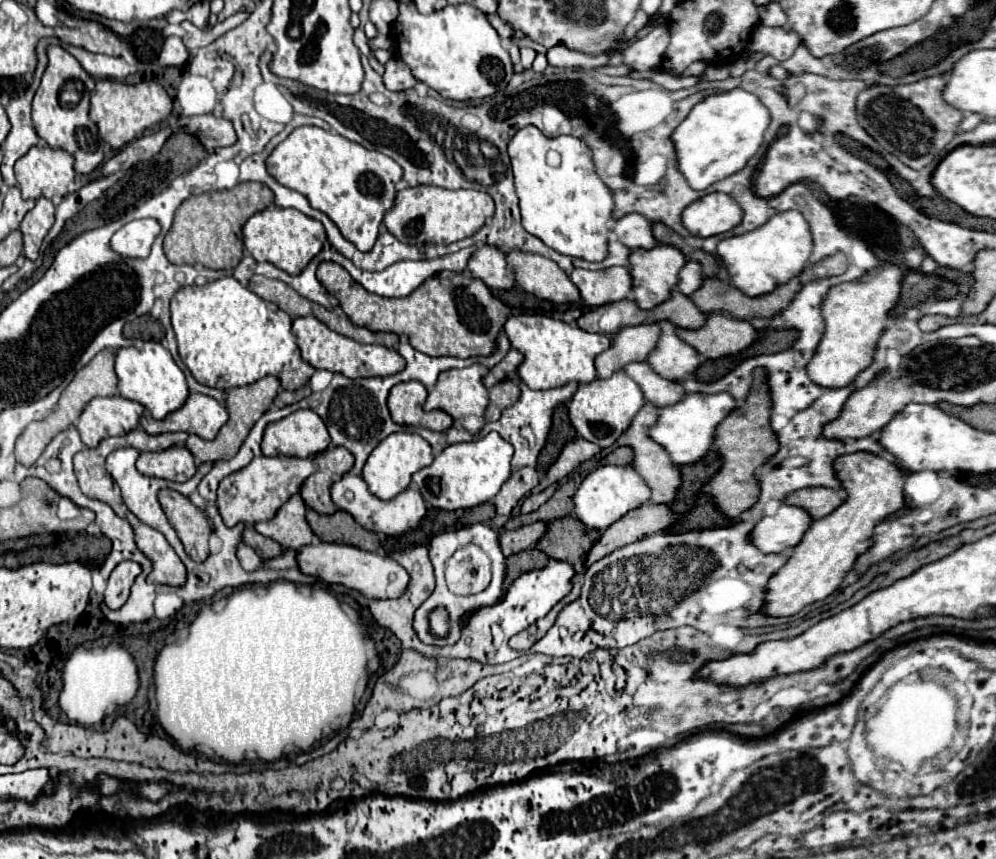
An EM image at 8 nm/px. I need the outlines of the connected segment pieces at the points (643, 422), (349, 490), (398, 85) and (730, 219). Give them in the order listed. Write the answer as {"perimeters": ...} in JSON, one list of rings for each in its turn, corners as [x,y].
{"perimeters":[[[[645,403],[645,405],[639,409],[639,413],[633,417],[633,421],[631,421],[631,425],[627,427],[627,431],[619,437],[619,441],[615,441],[611,447],[603,449],[596,457],[584,462],[584,466],[587,466],[590,472],[599,465],[600,459],[606,457],[613,449],[621,446],[631,447],[633,453],[635,453],[633,467],[635,467],[635,471],[643,477],[643,481],[645,481],[645,483],[649,485],[649,489],[651,489],[651,499],[649,499],[649,503],[661,505],[661,503],[671,503],[671,501],[673,501],[673,497],[675,497],[675,493],[677,493],[677,489],[679,489],[679,485],[681,485],[681,473],[679,473],[679,469],[671,463],[671,459],[667,457],[667,451],[665,451],[661,445],[657,445],[655,441],[651,441],[651,437],[647,435],[647,429],[649,429],[655,421],[657,421],[657,407],[651,405],[651,403]]],[[[345,473],[339,481],[335,481],[331,485],[331,499],[337,505],[337,509],[343,509],[343,511],[351,513],[353,519],[359,525],[363,525],[369,531],[375,531],[375,533],[379,531],[379,533],[385,533],[385,535],[401,535],[407,529],[417,527],[419,521],[427,513],[423,497],[421,497],[421,493],[415,487],[407,487],[395,499],[383,501],[383,499],[377,499],[375,495],[371,495],[371,491],[367,489],[367,483],[355,473]]],[[[391,57],[385,63],[383,81],[385,81],[385,87],[391,91],[405,91],[417,83],[417,79],[411,75],[409,65],[403,63],[399,57]]],[[[707,193],[701,199],[693,201],[681,213],[683,227],[695,237],[711,237],[719,233],[731,231],[743,219],[743,211],[739,209],[733,197],[725,193]]]]}

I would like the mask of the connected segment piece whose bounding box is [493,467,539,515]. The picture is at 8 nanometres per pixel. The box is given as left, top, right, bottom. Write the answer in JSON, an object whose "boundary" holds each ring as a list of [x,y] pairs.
{"boundary":[[[523,467],[511,473],[511,477],[503,483],[501,491],[495,495],[497,515],[511,515],[511,509],[523,499],[535,485],[539,483],[539,473],[533,467]]]}

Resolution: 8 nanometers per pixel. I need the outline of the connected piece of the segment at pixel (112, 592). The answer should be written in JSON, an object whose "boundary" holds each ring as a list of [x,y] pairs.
{"boundary":[[[121,561],[111,571],[109,585],[105,591],[105,603],[109,609],[119,609],[127,601],[129,589],[131,589],[131,585],[139,573],[141,573],[141,567],[135,561]]]}

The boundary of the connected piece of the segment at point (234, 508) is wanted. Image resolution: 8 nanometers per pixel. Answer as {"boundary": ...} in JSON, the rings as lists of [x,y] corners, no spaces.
{"boundary":[[[287,455],[255,457],[247,467],[227,475],[219,483],[217,507],[225,525],[233,527],[237,523],[269,521],[291,495],[299,493],[299,487],[311,473],[315,473],[315,465],[311,459],[299,459],[299,457],[287,457]]]}

